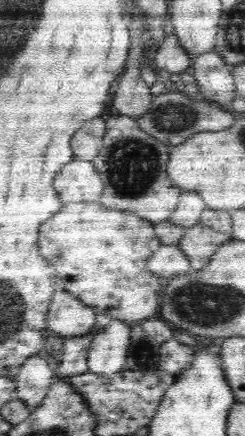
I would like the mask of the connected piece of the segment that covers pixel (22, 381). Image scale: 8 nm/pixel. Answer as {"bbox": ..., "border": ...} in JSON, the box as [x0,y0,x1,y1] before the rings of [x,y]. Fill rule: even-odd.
{"bbox":[16,355,55,409],"border":[[[40,355],[30,356],[16,375],[18,400],[34,409],[46,397],[55,375],[48,366],[49,360]]]}

